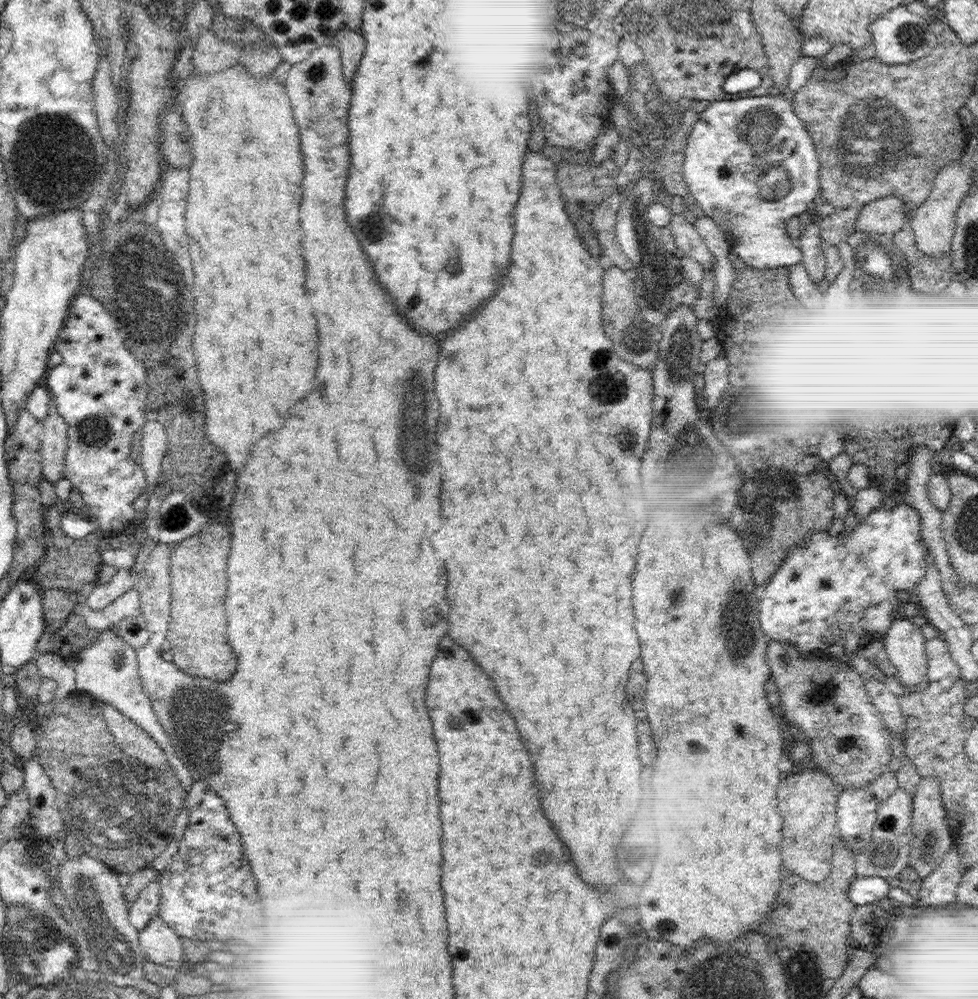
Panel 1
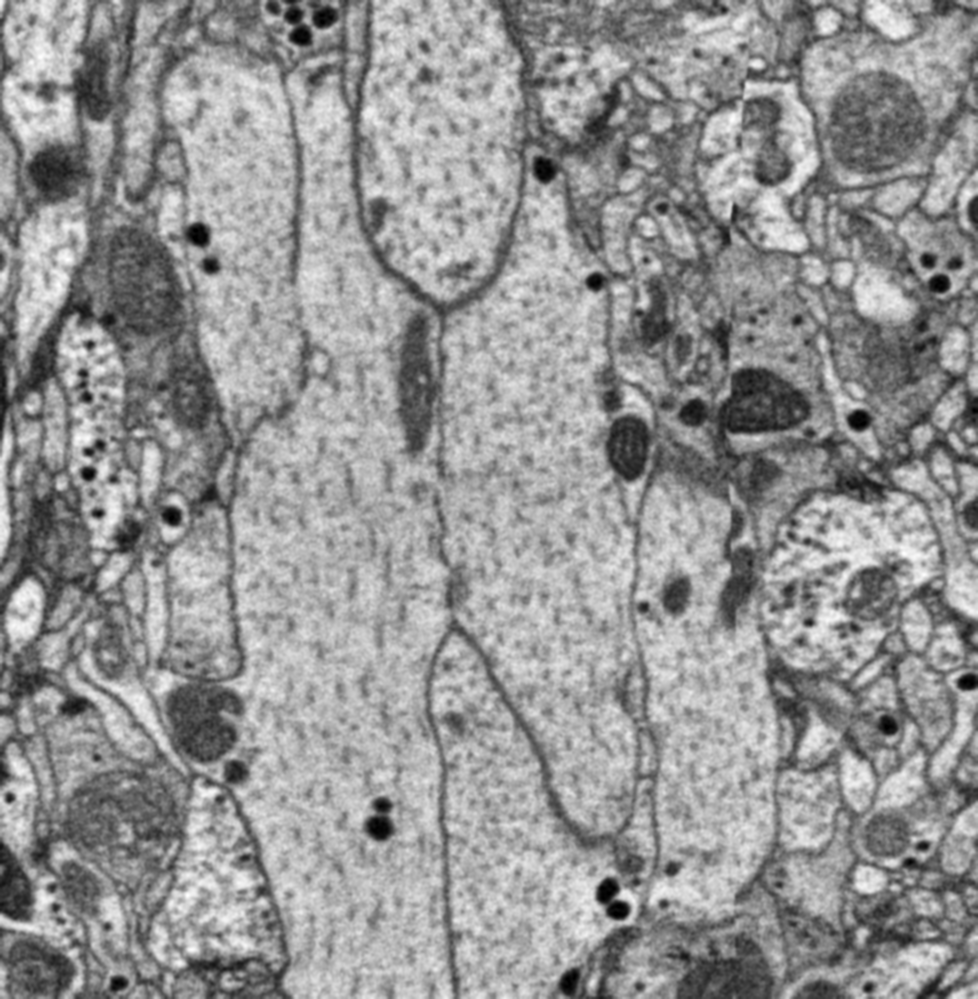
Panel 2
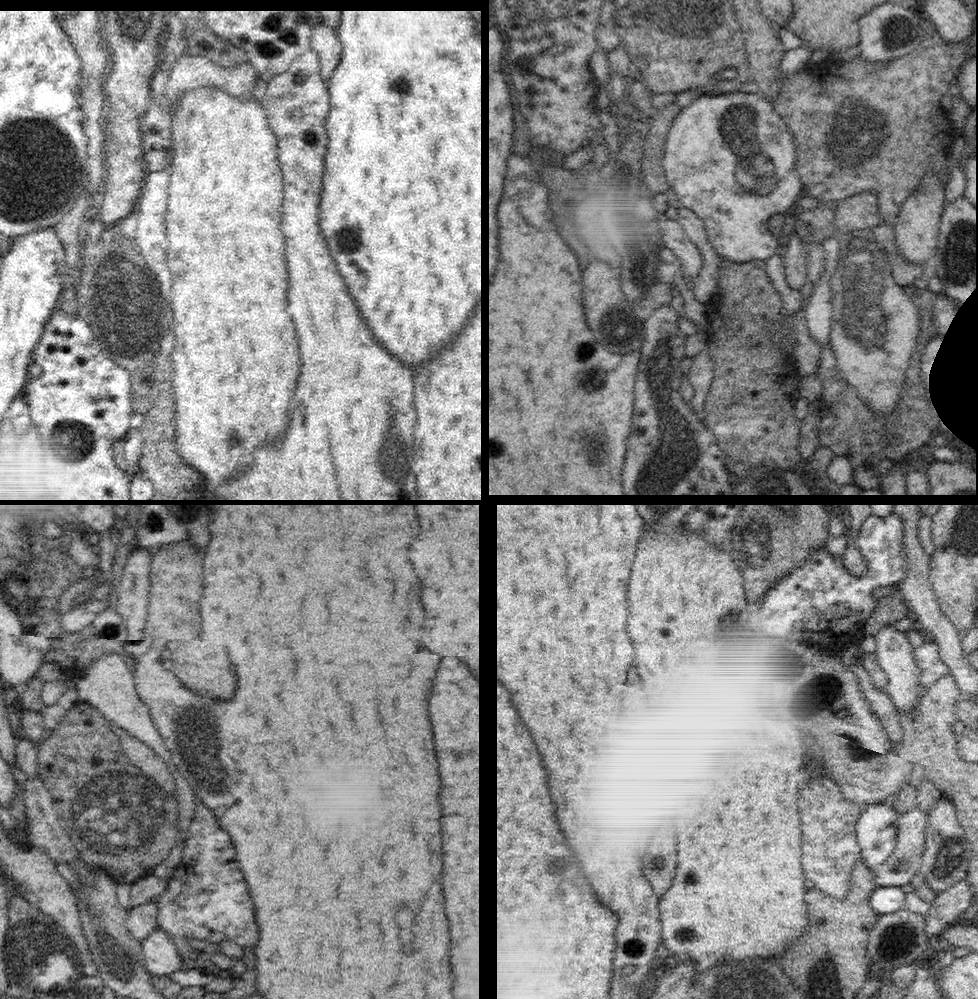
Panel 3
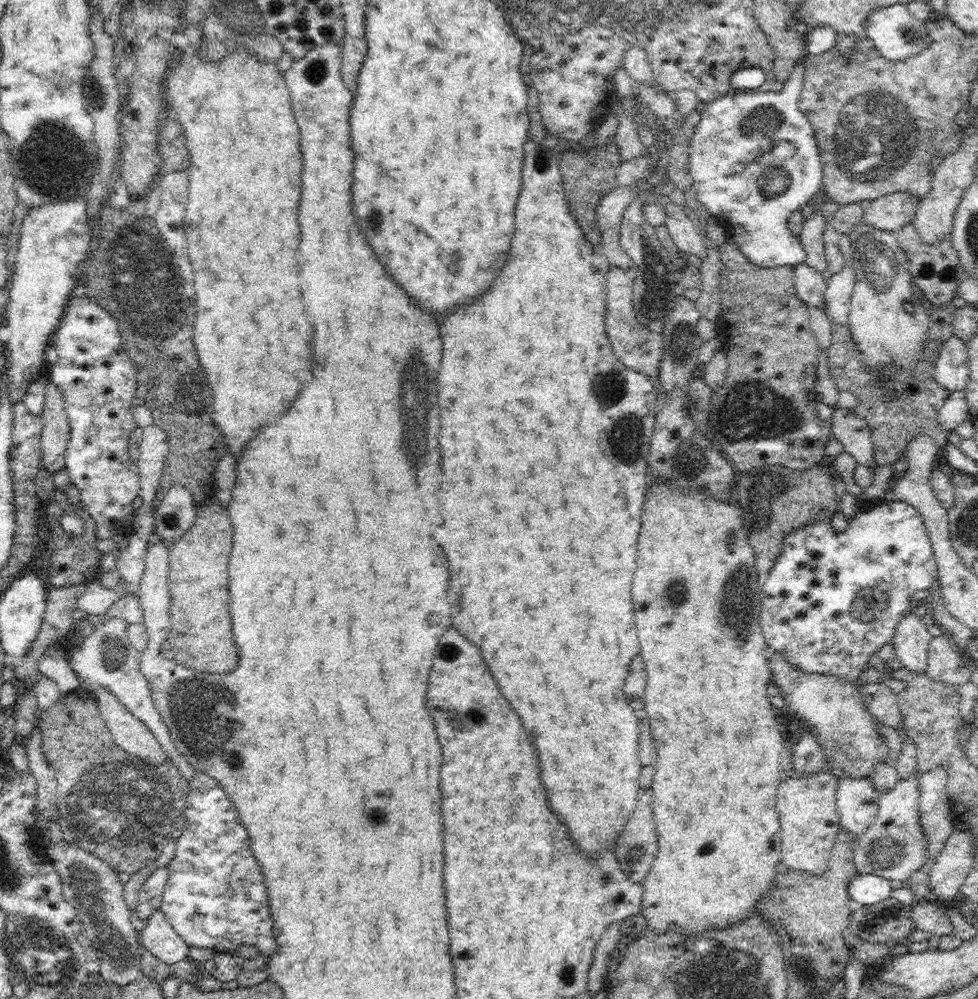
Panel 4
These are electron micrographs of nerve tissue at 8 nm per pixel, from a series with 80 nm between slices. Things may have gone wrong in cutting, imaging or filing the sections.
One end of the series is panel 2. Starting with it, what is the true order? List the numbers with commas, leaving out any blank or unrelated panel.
2, 4, 1, 3

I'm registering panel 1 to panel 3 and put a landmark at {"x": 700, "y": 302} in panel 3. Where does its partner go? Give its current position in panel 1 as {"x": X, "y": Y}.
{"x": 715, "y": 309}

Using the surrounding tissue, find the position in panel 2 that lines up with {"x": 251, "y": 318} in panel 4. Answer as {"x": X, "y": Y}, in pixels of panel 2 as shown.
{"x": 251, "y": 329}

